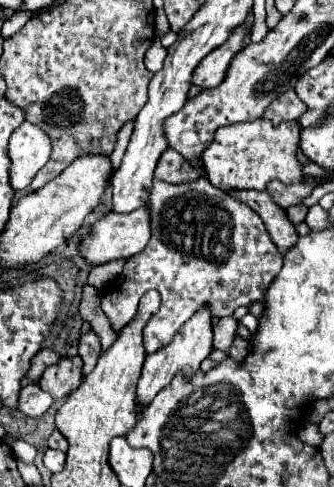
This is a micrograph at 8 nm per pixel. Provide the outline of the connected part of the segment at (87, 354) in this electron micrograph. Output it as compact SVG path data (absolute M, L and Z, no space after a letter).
M87 331L85 335L81 335L79 339L79 355L83 359L83 375L91 373L95 363L97 363L97 357L101 355L101 343L99 343L99 337L97 333L93 331Z

